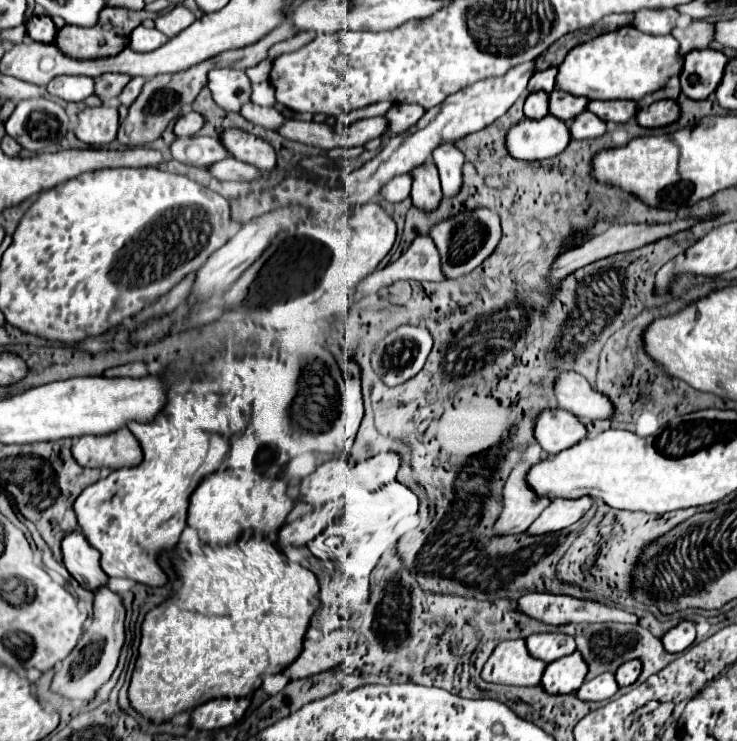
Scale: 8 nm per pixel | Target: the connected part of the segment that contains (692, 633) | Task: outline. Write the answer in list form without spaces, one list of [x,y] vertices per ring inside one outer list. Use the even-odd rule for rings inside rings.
[[[680,622],[676,628],[668,630],[662,638],[662,644],[666,648],[666,652],[672,652],[672,654],[680,654],[684,652],[688,646],[692,646],[696,638],[696,628],[694,628],[694,622]]]

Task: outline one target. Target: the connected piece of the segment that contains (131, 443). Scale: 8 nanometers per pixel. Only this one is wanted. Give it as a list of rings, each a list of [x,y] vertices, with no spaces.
[[[126,428],[106,436],[82,436],[72,446],[72,454],[84,468],[118,470],[142,462],[142,448]]]

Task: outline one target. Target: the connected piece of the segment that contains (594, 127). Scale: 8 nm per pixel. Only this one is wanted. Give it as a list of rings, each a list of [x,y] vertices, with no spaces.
[[[584,110],[572,120],[568,130],[574,140],[586,140],[586,138],[602,136],[606,130],[606,124],[600,118],[596,118],[596,114],[590,114],[588,110]]]

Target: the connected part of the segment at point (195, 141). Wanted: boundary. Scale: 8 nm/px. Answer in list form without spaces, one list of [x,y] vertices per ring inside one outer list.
[[[192,136],[192,138],[176,138],[170,144],[170,154],[174,160],[190,166],[210,166],[228,156],[218,138],[208,136]]]

